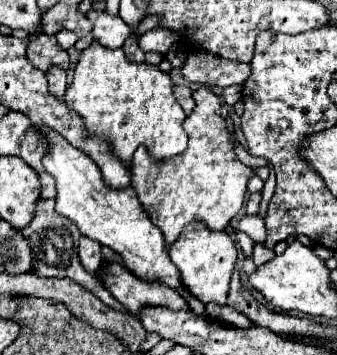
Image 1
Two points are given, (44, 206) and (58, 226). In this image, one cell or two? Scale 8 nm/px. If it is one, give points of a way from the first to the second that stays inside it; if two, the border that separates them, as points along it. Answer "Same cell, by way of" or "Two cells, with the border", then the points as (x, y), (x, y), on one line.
Same cell, by way of (49, 215)

